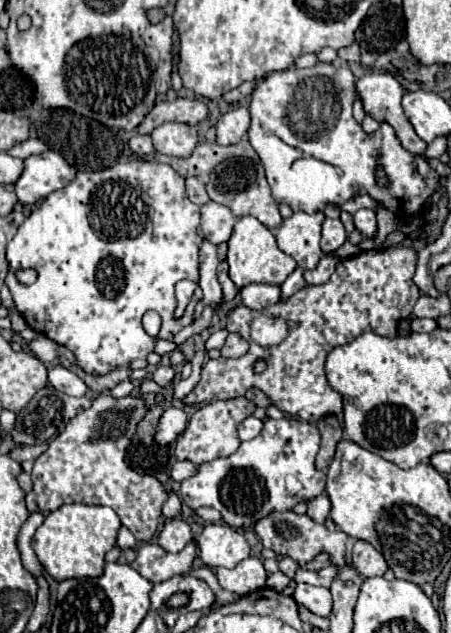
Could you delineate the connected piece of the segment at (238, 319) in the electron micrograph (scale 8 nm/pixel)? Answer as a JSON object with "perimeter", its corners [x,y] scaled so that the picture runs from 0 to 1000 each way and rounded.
{"perimeter":[[[528,483],[506,496],[506,512],[501,521],[506,524],[528,524],[537,534],[554,537],[554,509],[568,502],[568,493],[545,487],[545,483]]]}

